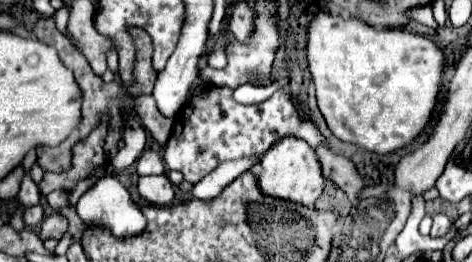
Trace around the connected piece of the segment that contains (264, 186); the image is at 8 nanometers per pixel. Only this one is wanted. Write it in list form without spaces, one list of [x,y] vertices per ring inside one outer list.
[[[285,136],[285,140],[279,140],[277,144],[273,144],[273,148],[269,148],[269,152],[261,156],[261,164],[257,172],[259,188],[269,196],[277,196],[277,198],[285,198],[285,200],[311,206],[325,188],[321,164],[317,164],[315,154],[317,152],[313,152],[313,148],[305,144],[305,140]]]

